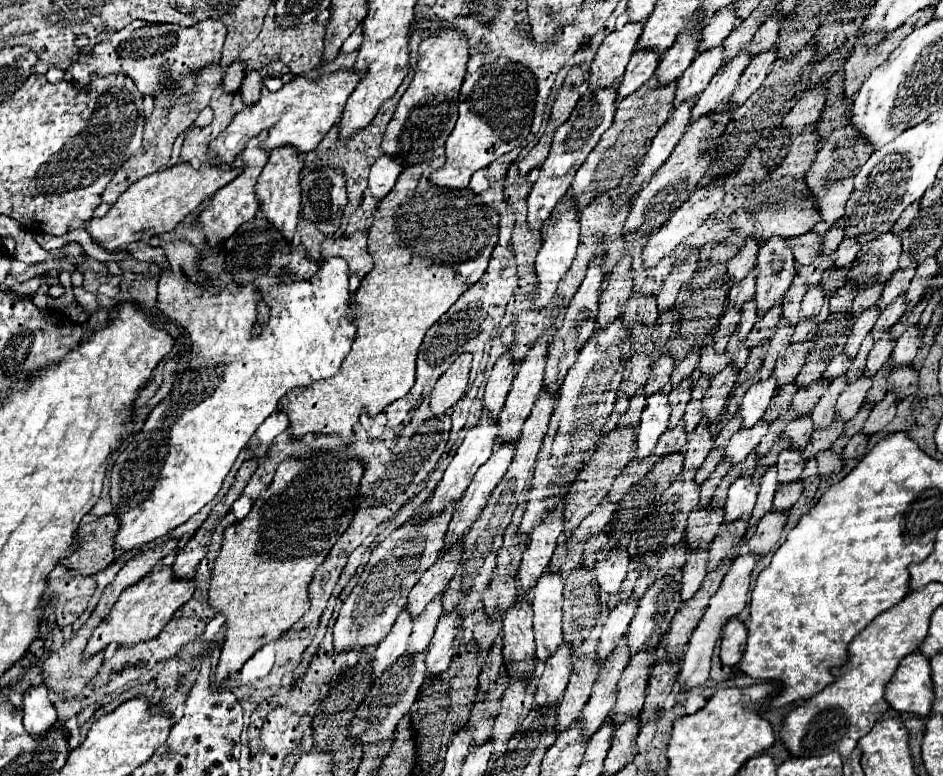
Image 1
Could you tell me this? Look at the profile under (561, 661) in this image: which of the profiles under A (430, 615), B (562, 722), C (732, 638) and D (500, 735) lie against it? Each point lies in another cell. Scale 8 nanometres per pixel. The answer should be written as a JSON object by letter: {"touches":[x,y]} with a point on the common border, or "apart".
{"A":"apart","B":{"touches":[566,686]},"C":"apart","D":{"touches":[534,692]}}

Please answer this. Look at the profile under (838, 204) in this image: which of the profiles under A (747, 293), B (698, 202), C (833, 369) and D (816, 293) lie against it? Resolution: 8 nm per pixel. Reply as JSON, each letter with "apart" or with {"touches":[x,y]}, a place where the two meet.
{"A":"apart","B":"apart","C":"apart","D":"apart"}

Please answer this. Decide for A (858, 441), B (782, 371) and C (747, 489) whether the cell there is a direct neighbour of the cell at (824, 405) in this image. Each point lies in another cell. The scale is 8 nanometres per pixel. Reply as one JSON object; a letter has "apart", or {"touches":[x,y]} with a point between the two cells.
{"A":"apart","B":"apart","C":"apart"}

